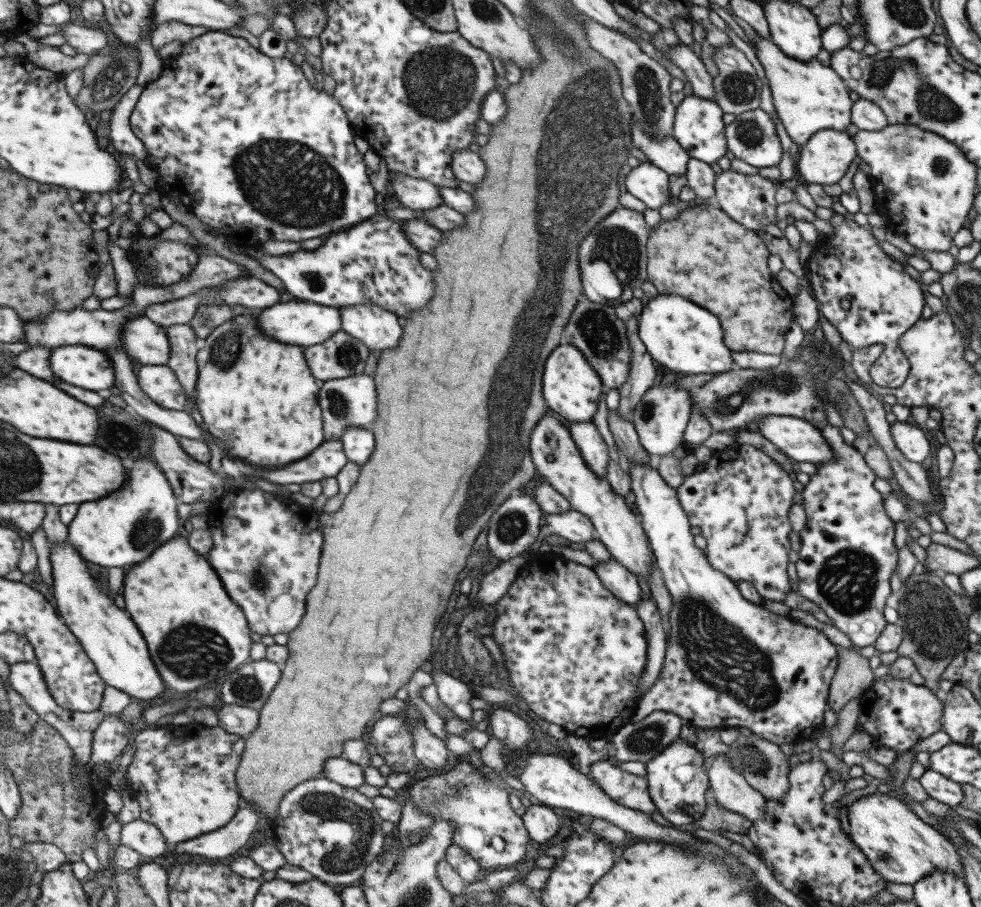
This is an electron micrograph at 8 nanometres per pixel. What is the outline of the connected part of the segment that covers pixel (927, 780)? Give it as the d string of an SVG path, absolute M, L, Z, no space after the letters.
M925 769L918 781L928 797L937 802L943 802L949 807L961 802L962 794L959 784L941 776L934 770Z

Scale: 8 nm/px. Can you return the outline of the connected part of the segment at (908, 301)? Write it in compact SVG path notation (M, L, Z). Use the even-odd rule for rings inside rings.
M836 213L828 222L835 228L833 237L829 239L829 243L813 245L809 262L801 267L801 276L808 276L813 293L819 301L820 311L837 329L842 338L841 341L849 346L850 352L873 346L873 344L884 346L881 354L869 367L869 376L874 386L895 389L903 384L909 370L908 360L898 351L897 340L921 318L921 309L926 305L922 288L909 269L883 253L881 247L877 245L877 240L869 233L869 229L858 226L851 218L845 220L843 216Z

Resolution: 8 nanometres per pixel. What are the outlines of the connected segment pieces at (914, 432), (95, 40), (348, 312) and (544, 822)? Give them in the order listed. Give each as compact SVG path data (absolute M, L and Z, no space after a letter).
M895 421L890 424L889 432L897 450L907 460L921 464L929 454L929 439L914 423Z
M67 23L60 28L64 43L74 48L77 54L92 55L107 44L107 36L92 26Z
M373 303L354 304L348 307L339 307L340 330L345 331L351 338L365 344L368 351L379 352L385 348L397 346L397 340L401 336L401 326L397 324L397 315L382 309Z
M535 802L529 805L520 817L528 838L539 845L546 844L561 827L561 820L553 813L552 807Z

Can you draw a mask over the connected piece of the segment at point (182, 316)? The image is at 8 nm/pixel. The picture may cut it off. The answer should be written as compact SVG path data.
M188 295L170 301L145 305L142 314L158 326L167 328L173 324L185 324L191 320L200 298Z

